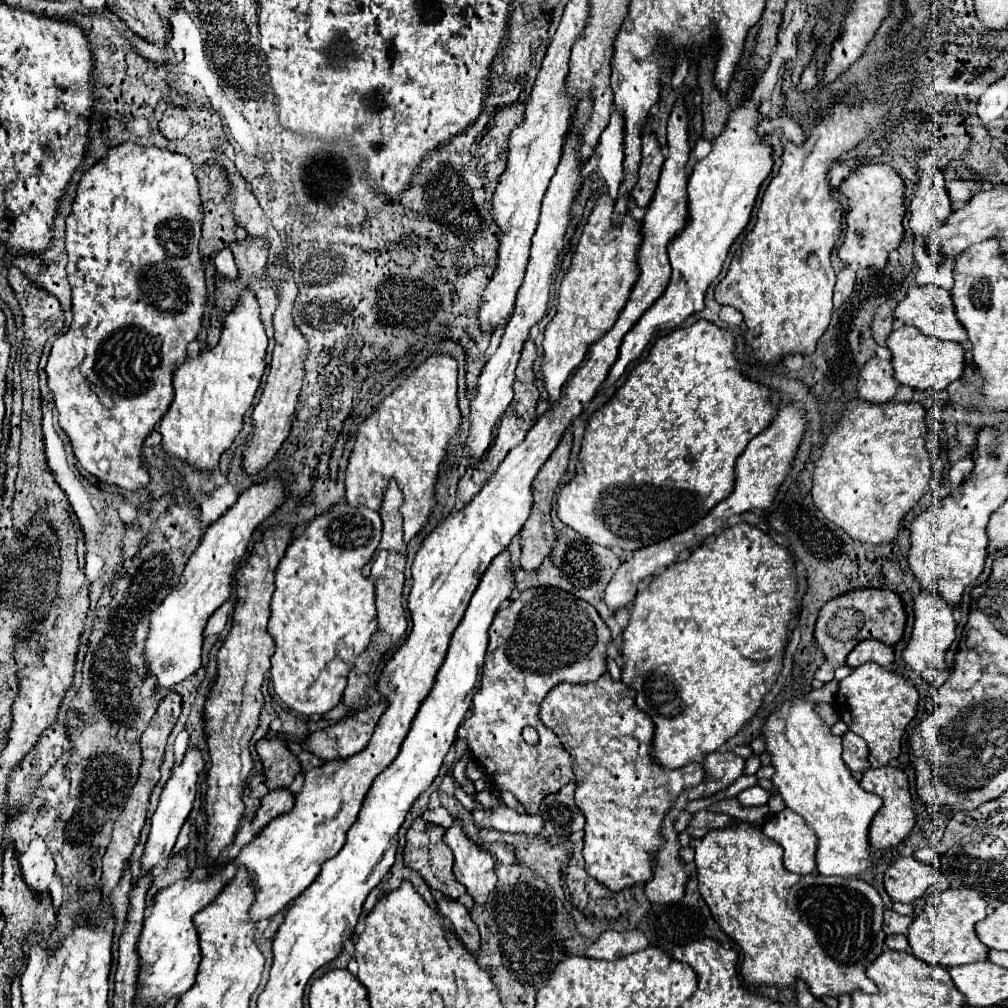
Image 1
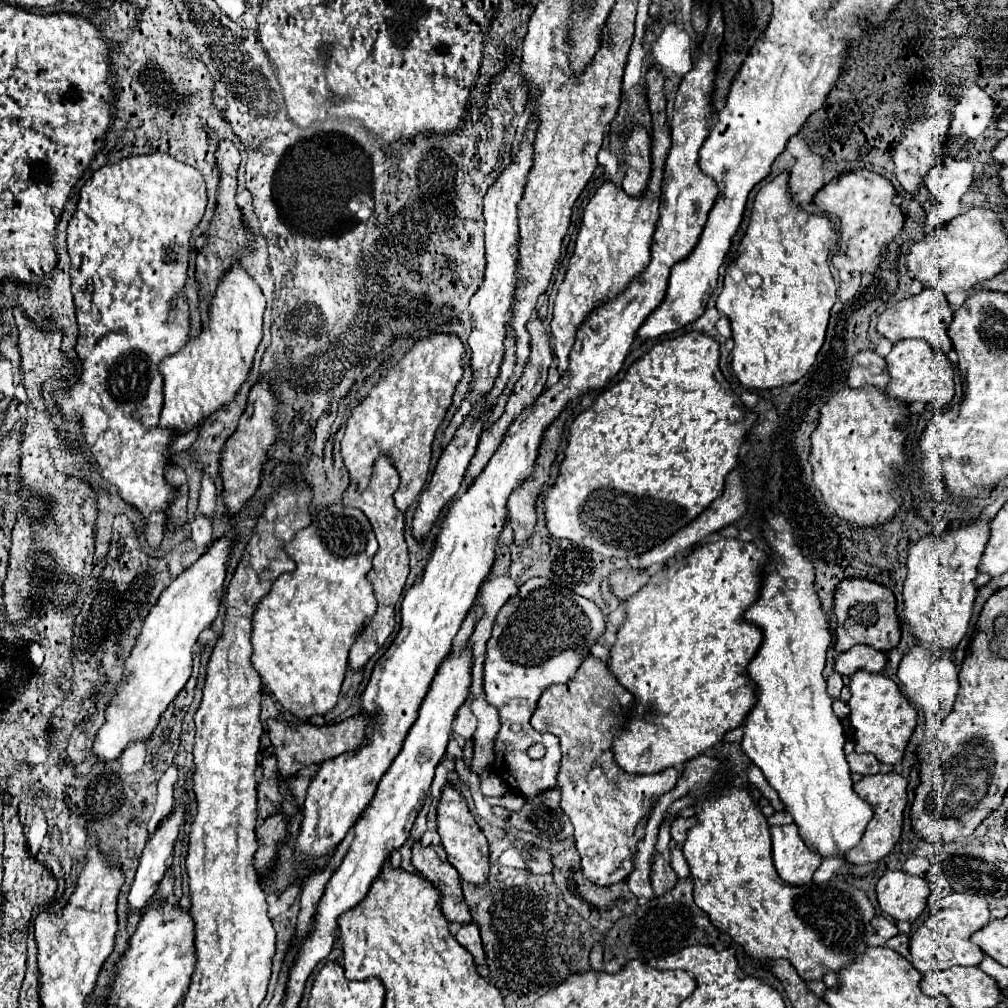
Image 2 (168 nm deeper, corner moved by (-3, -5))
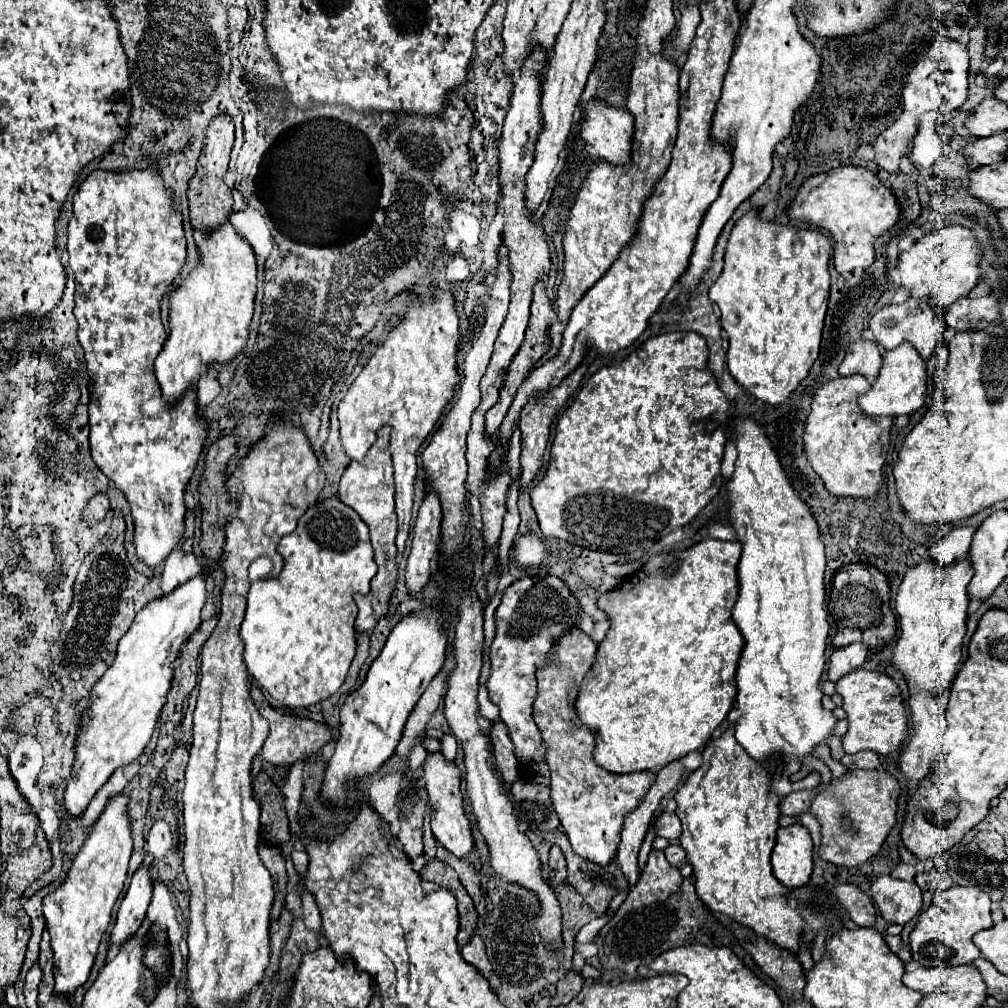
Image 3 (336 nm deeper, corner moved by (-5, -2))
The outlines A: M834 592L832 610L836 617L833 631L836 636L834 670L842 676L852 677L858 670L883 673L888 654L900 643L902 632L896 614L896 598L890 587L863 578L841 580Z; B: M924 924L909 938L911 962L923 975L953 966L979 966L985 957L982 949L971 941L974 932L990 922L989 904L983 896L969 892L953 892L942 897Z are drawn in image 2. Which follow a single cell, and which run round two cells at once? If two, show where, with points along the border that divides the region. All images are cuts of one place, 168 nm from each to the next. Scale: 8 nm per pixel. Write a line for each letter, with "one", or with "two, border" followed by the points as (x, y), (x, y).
A: two, border (887, 654), (870, 645), (856, 644), (837, 655)
B: one

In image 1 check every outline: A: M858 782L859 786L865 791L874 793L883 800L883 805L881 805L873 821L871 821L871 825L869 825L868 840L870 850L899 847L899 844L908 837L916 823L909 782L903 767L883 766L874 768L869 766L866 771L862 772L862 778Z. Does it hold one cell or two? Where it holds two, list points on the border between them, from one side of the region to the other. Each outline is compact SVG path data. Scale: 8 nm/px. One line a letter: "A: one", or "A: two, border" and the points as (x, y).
A: one

